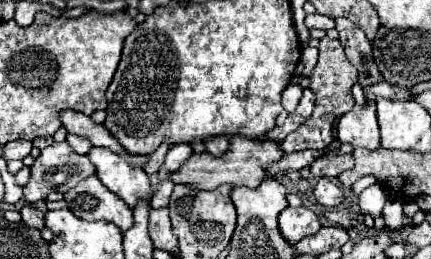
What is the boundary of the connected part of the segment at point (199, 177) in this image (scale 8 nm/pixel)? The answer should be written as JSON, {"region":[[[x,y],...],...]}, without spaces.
{"region":[[[234,136],[230,140],[230,146],[226,150],[224,156],[212,156],[208,152],[204,154],[194,154],[188,158],[188,162],[184,162],[176,172],[170,174],[174,184],[190,184],[198,190],[214,190],[222,184],[230,184],[230,186],[248,186],[248,188],[256,188],[262,178],[266,176],[264,172],[264,164],[276,162],[284,156],[284,152],[280,150],[280,144],[276,142],[256,142],[244,136]]]}

